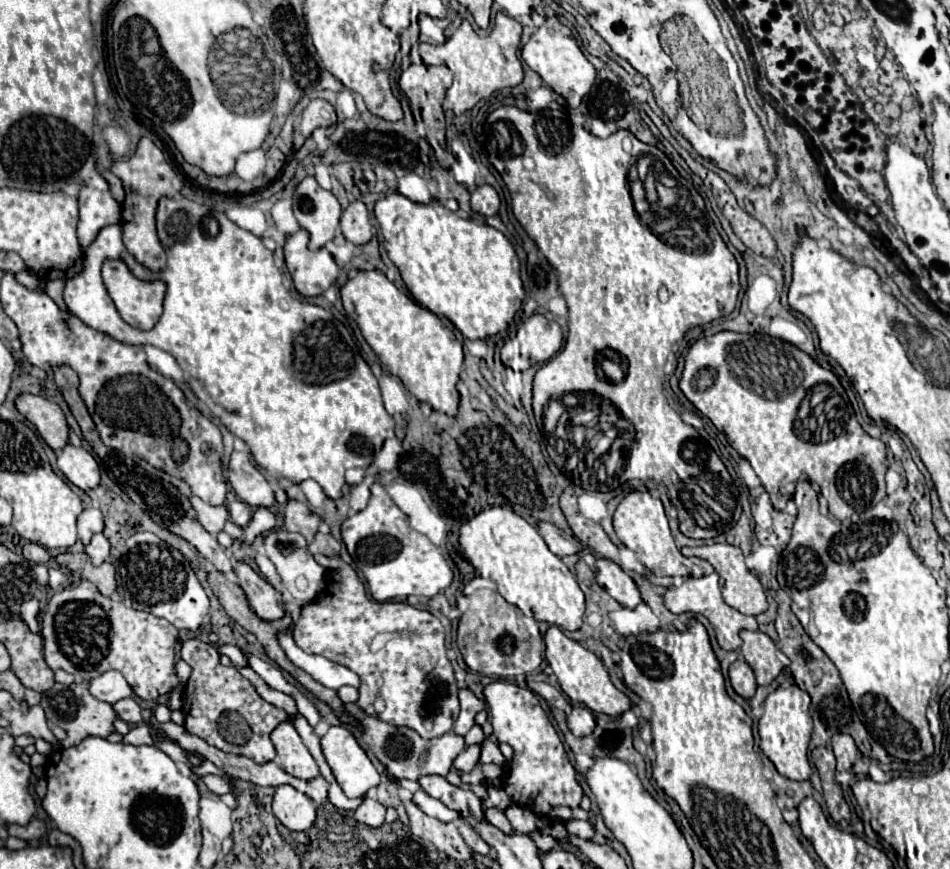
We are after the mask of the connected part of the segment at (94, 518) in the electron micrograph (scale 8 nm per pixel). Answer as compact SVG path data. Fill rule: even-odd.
M84 508L82 514L78 516L78 538L88 544L92 534L104 530L104 520L102 512L98 508Z

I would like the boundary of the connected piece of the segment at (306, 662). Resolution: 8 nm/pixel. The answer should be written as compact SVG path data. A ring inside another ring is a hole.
M280 632L280 644L286 650L286 656L304 672L308 672L314 680L318 680L320 684L324 684L326 688L340 688L344 684L360 688L360 678L358 674L354 674L352 670L348 670L346 666L340 666L320 654L308 654L302 648L298 648L294 644L292 634Z

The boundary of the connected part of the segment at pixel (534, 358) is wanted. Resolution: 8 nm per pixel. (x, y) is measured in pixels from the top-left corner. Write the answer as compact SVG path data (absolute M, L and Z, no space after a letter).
M535 313L505 342L500 359L512 370L522 372L550 360L562 348L562 340L562 328L554 320Z

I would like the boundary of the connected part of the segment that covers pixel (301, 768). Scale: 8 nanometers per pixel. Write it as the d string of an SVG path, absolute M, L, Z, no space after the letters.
M290 720L278 724L272 734L272 744L280 756L280 766L300 778L300 780L314 780L318 776L318 766L308 752L308 748L302 744L302 738L298 736L296 728L292 726Z

